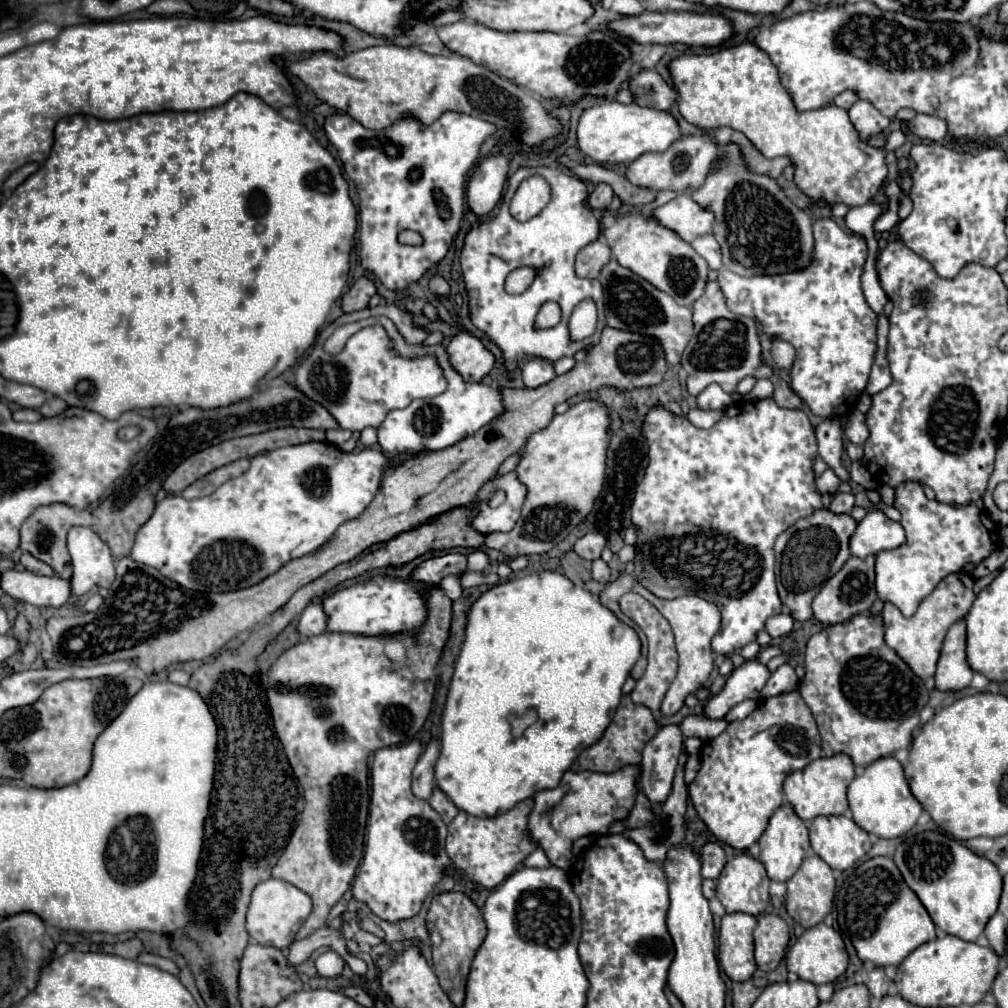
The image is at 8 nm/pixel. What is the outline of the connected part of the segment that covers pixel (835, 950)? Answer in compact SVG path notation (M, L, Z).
M819 923L811 929L807 929L793 947L787 951L787 969L795 973L799 979L811 981L815 985L833 983L839 975L847 969L847 951L840 932L833 927L827 927L825 923Z

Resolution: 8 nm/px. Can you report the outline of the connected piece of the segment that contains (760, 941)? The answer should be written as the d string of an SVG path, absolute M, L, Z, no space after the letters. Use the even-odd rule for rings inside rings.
M775 913L757 917L755 927L755 961L761 971L773 971L785 957L789 945L789 925Z

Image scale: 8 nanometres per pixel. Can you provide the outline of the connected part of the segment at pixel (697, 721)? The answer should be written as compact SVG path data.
M687 715L681 723L679 729L685 737L699 737L701 741L709 741L723 733L727 727L725 719L707 719L707 717L697 717L697 715Z

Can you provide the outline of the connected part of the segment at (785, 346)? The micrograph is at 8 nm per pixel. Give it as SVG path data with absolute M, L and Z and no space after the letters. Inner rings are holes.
M773 341L773 347L771 347L771 357L773 357L773 363L779 367L779 369L785 369L789 371L793 367L793 361L795 361L795 349L787 343L787 341Z

